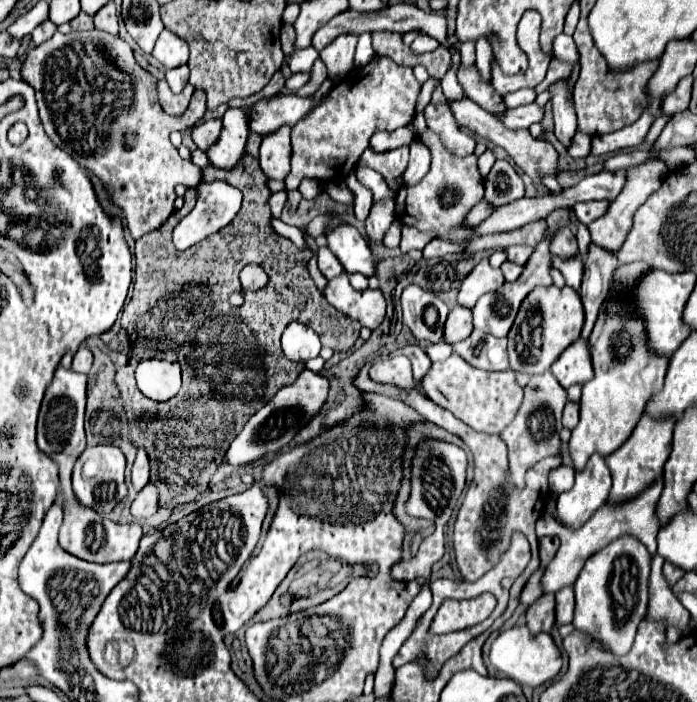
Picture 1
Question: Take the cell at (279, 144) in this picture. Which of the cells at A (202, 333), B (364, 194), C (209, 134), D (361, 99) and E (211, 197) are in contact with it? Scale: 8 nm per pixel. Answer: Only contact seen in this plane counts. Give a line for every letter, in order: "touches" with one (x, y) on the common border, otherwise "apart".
A: touches (258, 159)
B: apart
C: apart
D: touches (291, 153)
E: apart

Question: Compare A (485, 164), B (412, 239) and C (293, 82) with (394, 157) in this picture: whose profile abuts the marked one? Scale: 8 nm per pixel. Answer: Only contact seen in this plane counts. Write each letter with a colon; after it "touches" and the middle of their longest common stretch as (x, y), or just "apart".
A: apart
B: apart
C: apart

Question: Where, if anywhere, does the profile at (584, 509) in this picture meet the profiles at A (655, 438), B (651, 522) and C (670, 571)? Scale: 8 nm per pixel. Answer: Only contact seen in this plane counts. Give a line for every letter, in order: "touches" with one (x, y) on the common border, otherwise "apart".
A: touches (611, 476)
B: touches (585, 522)
C: apart

